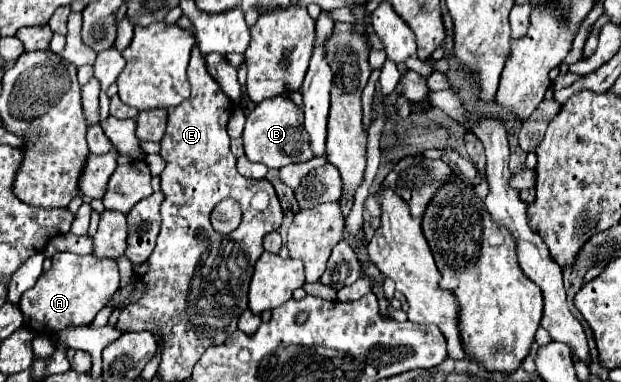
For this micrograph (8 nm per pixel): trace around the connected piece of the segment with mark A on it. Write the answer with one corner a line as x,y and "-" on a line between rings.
57,252
53,256
51,270
43,274
37,284
21,296
19,306
25,316
25,326
35,330
37,334
51,334
65,328
67,324
90,324
117,288
119,270
115,260
97,258
93,254
81,256
73,252

